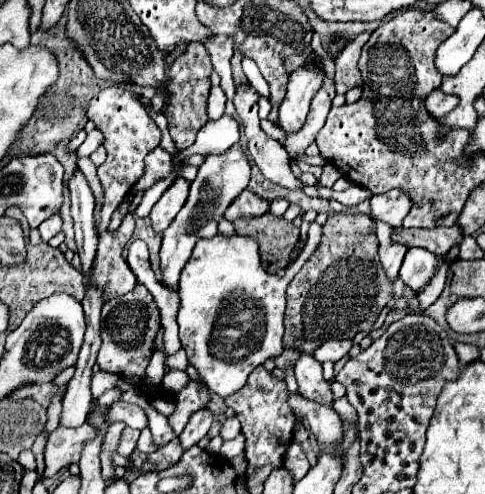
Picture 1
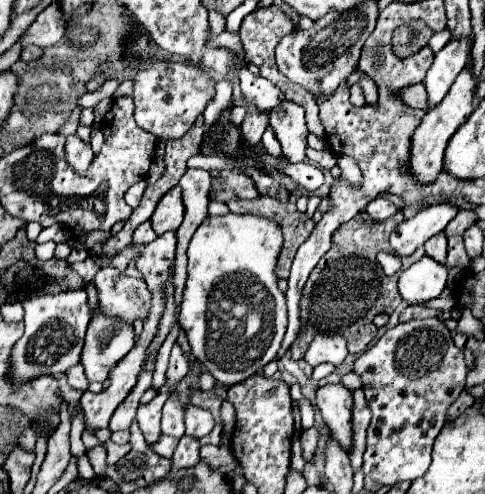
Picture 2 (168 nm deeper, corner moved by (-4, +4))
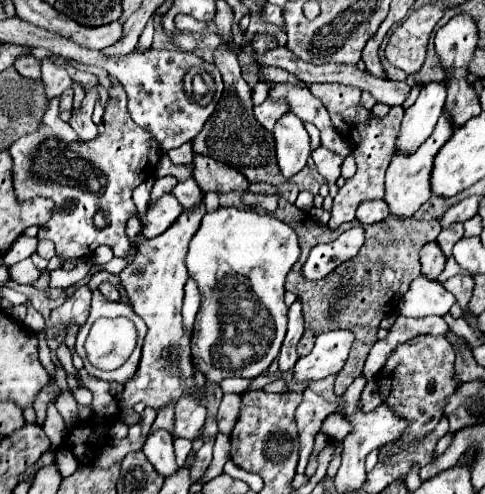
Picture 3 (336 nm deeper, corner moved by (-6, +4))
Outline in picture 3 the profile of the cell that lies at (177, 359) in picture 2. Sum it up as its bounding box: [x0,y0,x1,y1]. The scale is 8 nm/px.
[149,402,177,439]

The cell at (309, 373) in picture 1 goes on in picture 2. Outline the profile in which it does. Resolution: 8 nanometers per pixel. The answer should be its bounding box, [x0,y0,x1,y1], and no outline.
[315,384,353,450]

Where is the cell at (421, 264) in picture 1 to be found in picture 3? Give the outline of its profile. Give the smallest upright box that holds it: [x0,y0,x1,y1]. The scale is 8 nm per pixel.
[399,276,455,316]

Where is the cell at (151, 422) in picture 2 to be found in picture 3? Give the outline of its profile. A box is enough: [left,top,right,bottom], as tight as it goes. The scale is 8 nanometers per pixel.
[143,430,177,478]

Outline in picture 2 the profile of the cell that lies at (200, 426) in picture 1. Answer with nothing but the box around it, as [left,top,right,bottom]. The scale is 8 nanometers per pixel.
[173,436,201,470]

